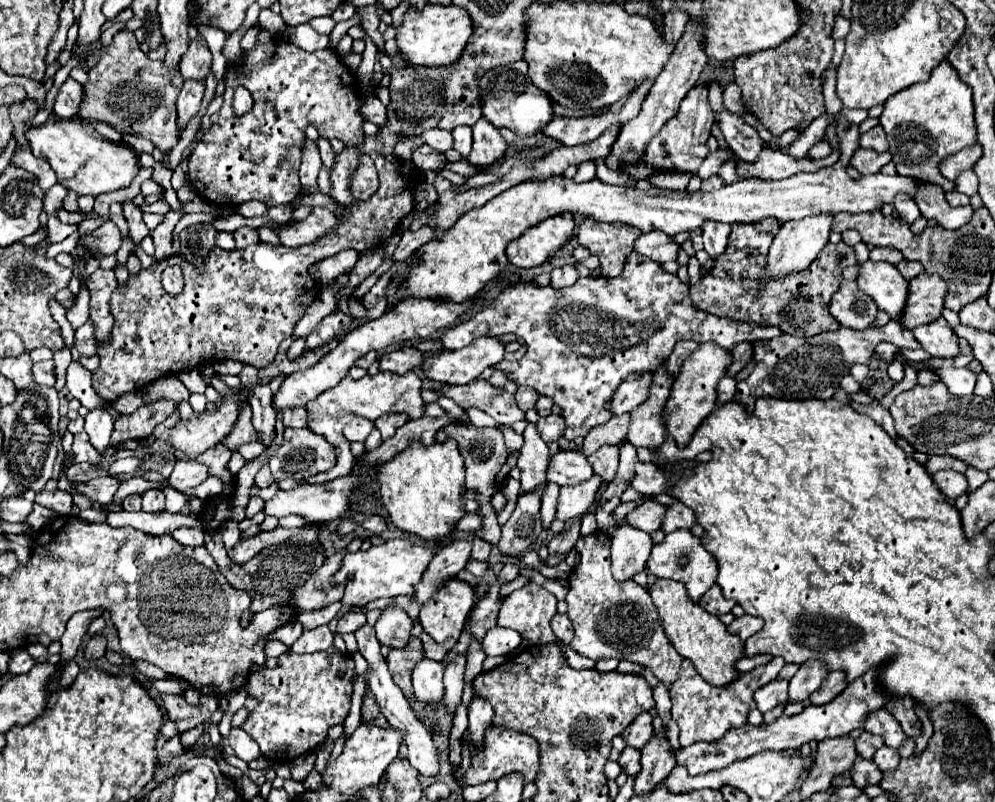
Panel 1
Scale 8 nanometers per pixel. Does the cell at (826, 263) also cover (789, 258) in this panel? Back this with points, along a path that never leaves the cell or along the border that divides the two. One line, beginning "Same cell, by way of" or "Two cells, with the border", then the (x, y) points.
Two cells, with the border (771, 279), (784, 278), (788, 277), (788, 275), (798, 274), (802, 271), (805, 271), (817, 259), (817, 256), (821, 254), (822, 249), (829, 242)

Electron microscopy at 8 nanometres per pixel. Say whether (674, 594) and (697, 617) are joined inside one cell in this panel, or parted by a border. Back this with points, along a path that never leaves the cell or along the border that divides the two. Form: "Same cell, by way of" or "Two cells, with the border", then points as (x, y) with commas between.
Same cell, by way of (683, 612)

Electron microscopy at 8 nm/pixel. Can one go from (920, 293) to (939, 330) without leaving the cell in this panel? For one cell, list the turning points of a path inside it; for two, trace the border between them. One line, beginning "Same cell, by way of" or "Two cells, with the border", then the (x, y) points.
Two cells, with the border (912, 331), (916, 327), (918, 327), (918, 325), (933, 323), (936, 319), (938, 319), (938, 317), (941, 316)

